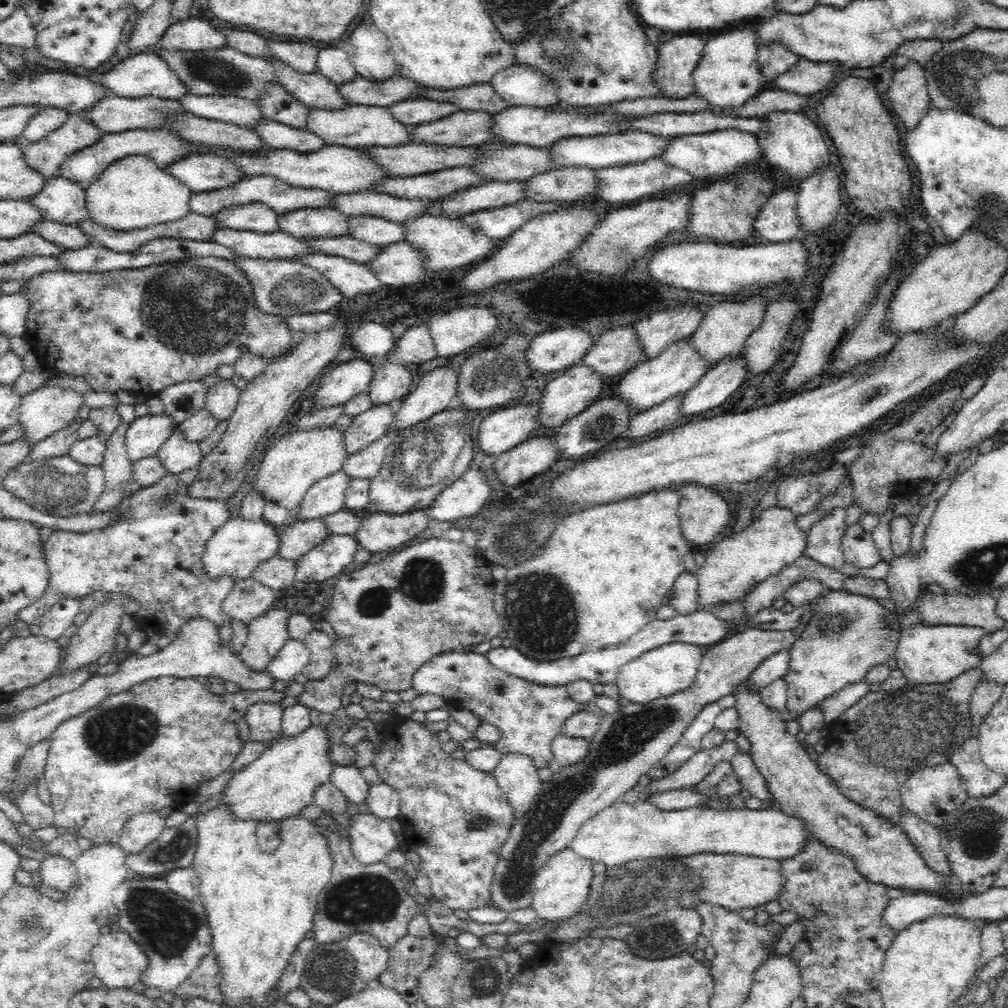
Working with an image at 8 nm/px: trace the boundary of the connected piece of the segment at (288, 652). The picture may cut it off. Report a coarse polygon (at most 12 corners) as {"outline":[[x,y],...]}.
{"outline":[[290,638],[265,669],[288,682],[308,664],[311,650]]}

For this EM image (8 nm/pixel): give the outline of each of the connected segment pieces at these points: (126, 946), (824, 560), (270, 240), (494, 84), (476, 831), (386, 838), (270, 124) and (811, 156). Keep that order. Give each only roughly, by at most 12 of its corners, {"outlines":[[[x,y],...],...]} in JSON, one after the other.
{"outlines":[[[122,930],[90,948],[94,977],[110,989],[131,987],[148,965]],[[846,508],[816,522],[804,555],[824,567],[845,563],[841,542]],[[217,228],[210,240],[238,258],[288,259],[316,253],[282,231]],[[512,66],[488,84],[509,106],[558,104],[551,79]],[[392,724],[373,767],[431,895],[486,907],[513,808],[492,772]],[[370,813],[349,816],[350,851],[362,864],[397,848],[391,824]],[[266,118],[252,129],[269,148],[310,153],[326,145],[306,128]],[[773,111],[754,137],[795,185],[830,162],[803,112]]]}

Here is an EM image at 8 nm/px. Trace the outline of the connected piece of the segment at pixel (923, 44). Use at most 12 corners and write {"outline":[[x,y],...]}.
{"outline":[[916,39],[904,42],[894,54],[894,67],[932,61],[944,41]]}

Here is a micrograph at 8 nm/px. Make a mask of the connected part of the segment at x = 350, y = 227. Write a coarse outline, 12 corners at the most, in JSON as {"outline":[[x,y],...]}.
{"outline":[[348,216],[346,236],[380,248],[402,241],[404,225]]}

